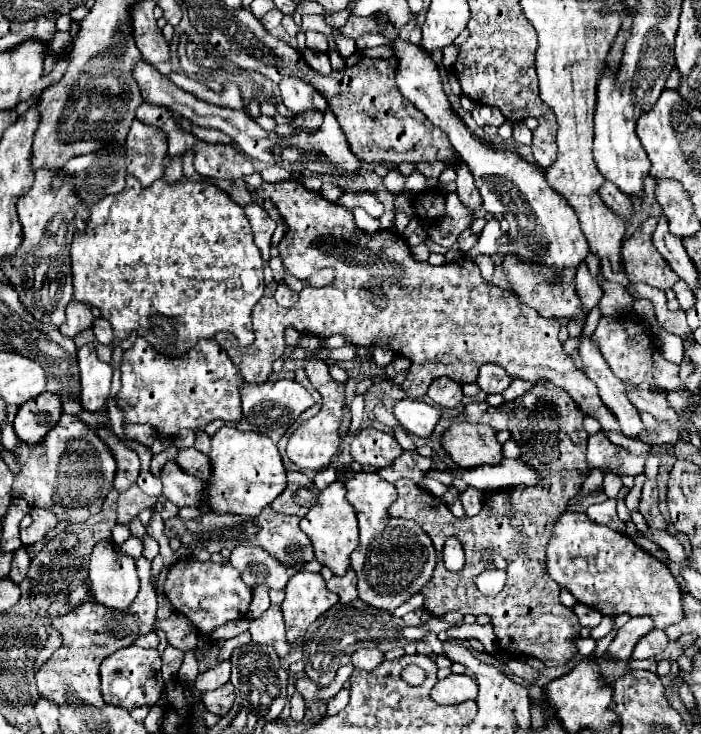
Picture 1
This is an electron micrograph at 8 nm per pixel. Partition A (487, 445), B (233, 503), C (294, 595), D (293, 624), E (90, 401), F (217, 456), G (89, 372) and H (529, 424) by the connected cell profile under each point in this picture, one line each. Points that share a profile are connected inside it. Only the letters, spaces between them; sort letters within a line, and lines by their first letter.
A
B F
C D
E G
H

